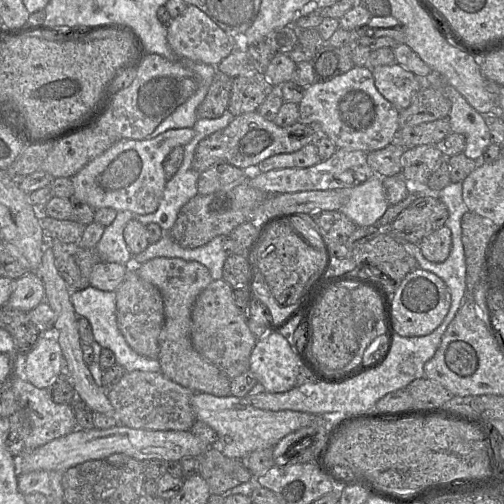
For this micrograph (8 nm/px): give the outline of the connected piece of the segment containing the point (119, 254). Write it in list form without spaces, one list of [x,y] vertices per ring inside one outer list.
[[[118,211],[114,221],[104,228],[103,235],[96,247],[101,262],[118,263],[130,269],[132,254],[129,251],[123,231],[126,224],[135,218],[130,211]]]

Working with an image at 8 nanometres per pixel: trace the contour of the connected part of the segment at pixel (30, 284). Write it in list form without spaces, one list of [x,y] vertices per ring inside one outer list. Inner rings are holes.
[[[29,271],[15,280],[8,306],[23,312],[30,312],[45,300],[45,287],[36,272]]]

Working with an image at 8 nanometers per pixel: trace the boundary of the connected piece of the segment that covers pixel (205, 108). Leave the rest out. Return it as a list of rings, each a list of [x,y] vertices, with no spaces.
[[[218,72],[209,87],[203,102],[197,108],[198,118],[216,119],[228,109],[233,78]]]

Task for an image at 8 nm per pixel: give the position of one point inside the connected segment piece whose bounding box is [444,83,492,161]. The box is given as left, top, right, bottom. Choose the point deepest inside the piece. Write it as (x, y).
(464, 119)

